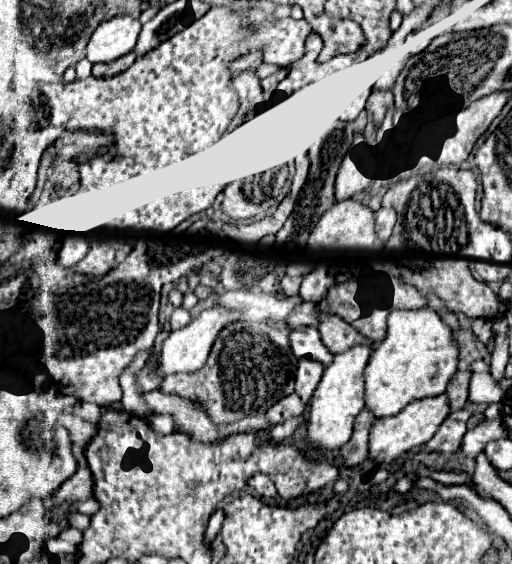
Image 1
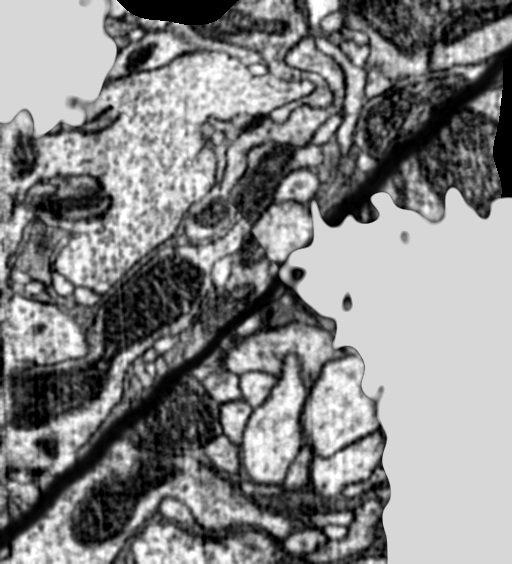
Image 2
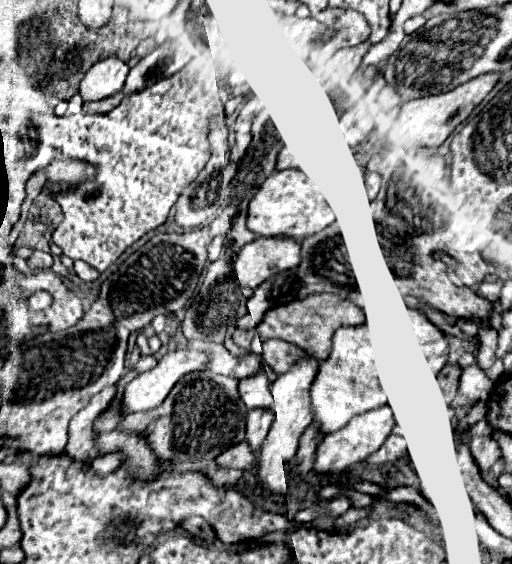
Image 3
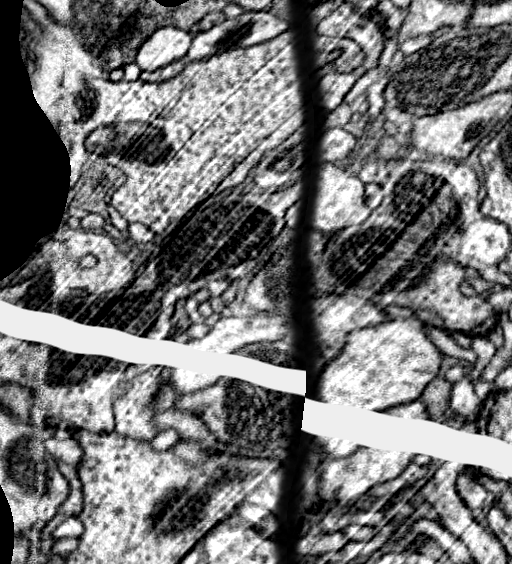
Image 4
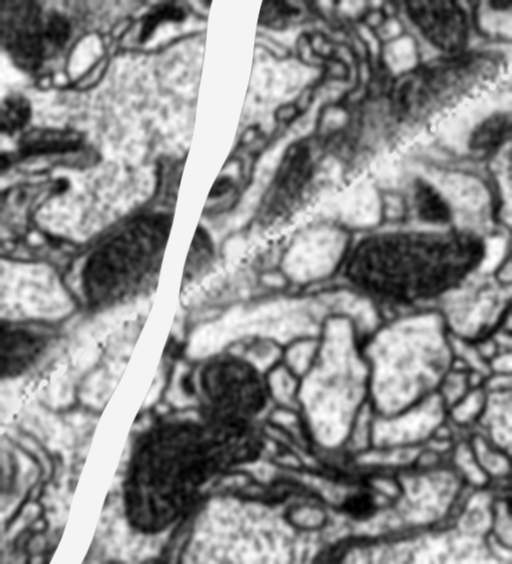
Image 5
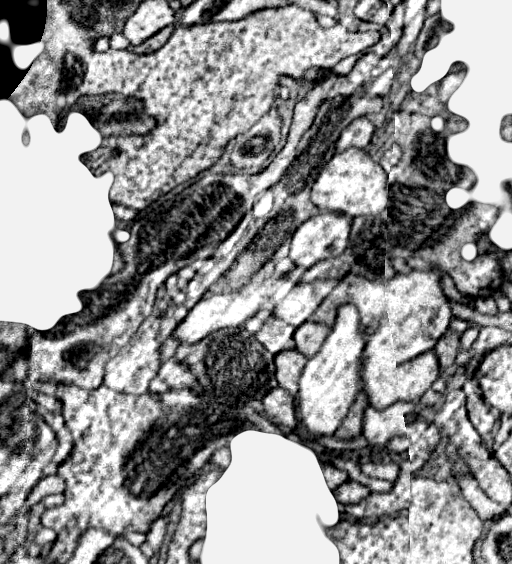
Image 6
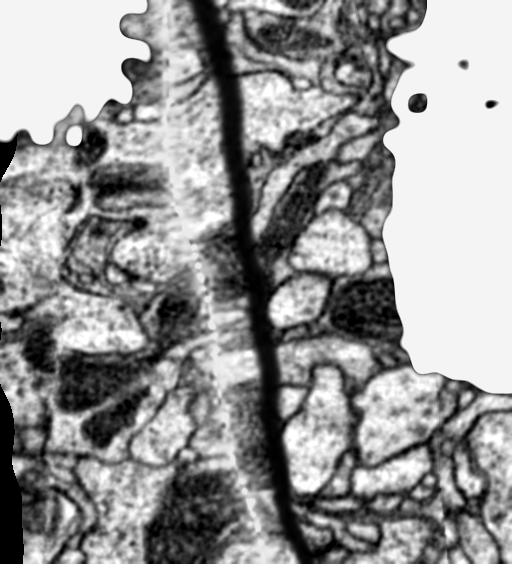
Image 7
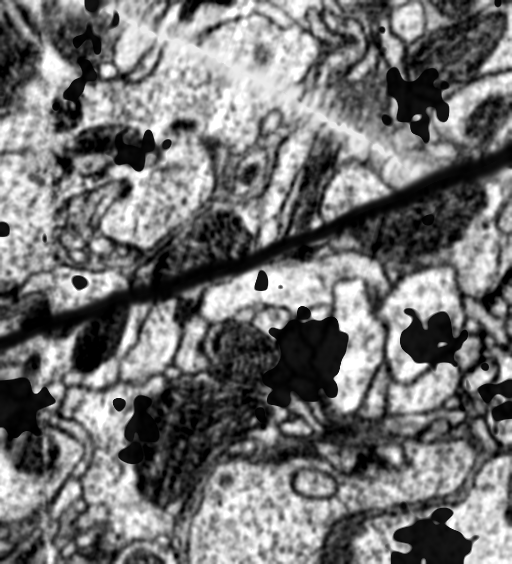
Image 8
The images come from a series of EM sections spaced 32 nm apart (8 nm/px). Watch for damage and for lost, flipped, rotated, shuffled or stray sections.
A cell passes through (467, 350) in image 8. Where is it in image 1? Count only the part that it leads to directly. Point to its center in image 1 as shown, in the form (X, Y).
(458, 390)

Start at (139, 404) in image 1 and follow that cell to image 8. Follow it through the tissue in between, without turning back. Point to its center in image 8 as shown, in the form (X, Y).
(160, 336)

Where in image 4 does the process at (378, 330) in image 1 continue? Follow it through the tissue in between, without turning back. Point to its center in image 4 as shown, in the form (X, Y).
(330, 319)

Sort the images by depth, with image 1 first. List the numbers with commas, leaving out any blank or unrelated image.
1, 3, 4, 2, 6, 7, 5, 8

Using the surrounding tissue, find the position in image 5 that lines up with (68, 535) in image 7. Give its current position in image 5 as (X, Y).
(26, 488)

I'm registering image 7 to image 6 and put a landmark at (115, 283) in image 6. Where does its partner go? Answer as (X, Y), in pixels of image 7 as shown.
(136, 356)

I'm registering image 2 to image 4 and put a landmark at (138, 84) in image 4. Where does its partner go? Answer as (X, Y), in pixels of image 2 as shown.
(76, 136)

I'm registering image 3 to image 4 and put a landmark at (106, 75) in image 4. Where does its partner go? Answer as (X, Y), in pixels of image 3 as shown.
(51, 107)

